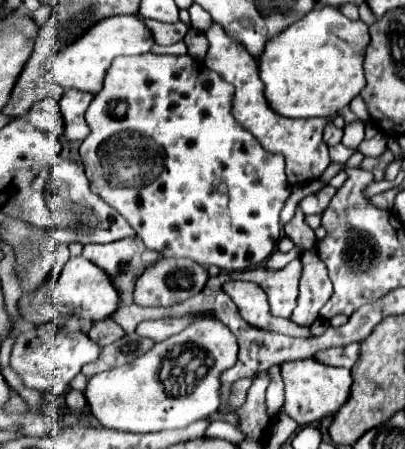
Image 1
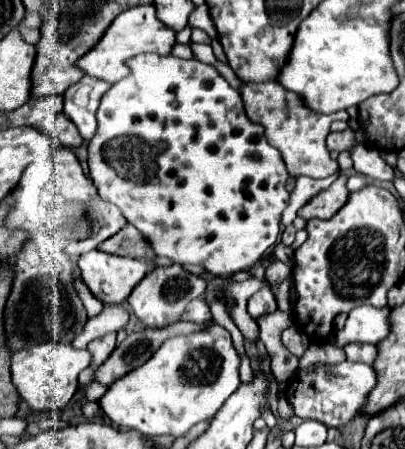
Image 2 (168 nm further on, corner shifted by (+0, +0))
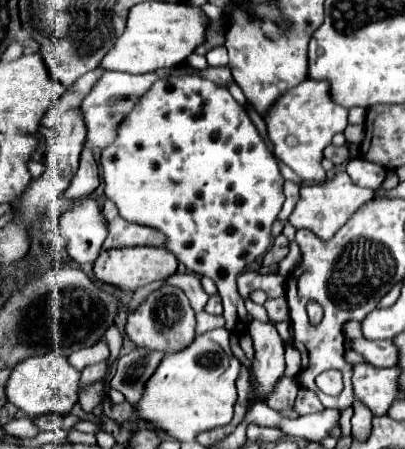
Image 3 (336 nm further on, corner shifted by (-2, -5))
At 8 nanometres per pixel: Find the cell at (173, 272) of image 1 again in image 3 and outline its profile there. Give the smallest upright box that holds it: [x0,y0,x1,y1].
[126,285,194,353]

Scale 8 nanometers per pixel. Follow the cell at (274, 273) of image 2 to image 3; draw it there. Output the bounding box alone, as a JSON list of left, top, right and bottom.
[264,297,290,323]

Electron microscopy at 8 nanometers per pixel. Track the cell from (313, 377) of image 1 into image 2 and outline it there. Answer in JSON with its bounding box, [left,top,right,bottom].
[288,362,376,428]

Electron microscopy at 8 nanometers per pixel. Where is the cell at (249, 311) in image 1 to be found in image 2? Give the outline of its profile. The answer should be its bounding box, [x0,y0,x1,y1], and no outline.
[248,286,278,318]

